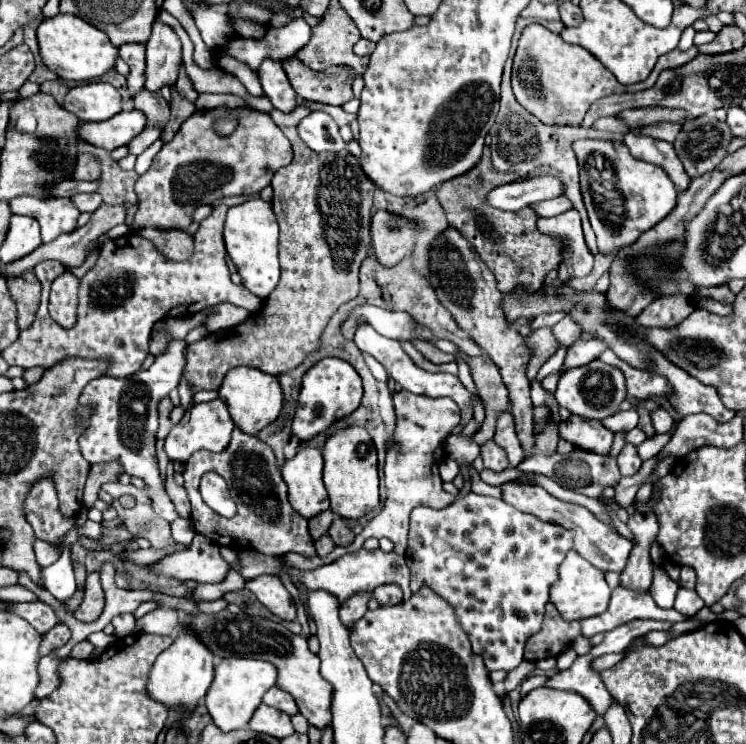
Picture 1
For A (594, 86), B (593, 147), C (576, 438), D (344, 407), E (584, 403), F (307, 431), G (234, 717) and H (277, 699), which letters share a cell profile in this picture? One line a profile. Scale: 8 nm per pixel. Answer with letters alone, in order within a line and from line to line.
A
B
C
D F
E
G
H

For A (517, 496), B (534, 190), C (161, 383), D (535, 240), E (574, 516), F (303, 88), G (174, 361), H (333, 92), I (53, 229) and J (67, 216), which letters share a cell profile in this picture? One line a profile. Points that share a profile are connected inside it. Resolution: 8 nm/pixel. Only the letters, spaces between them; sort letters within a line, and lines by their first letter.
A E
B
C G
D
F H
I J

